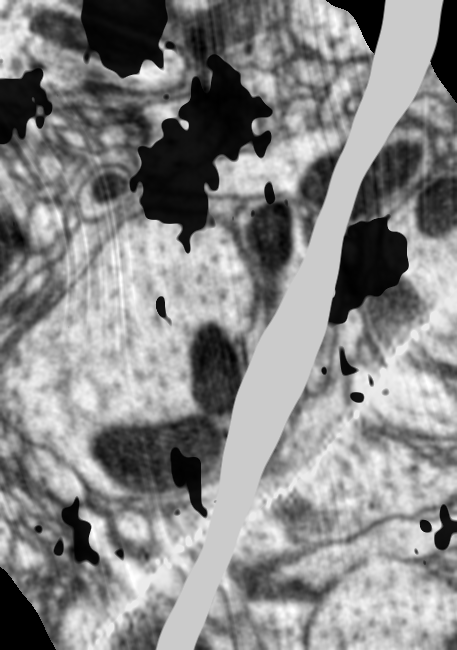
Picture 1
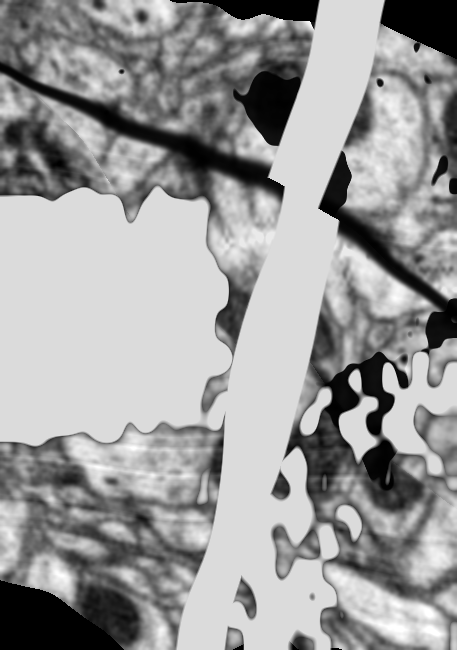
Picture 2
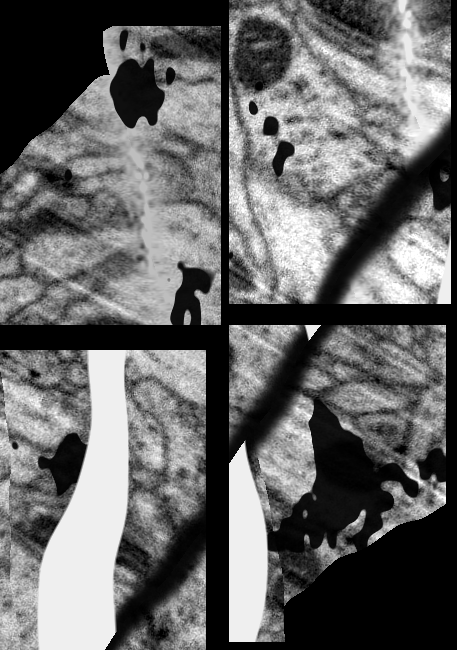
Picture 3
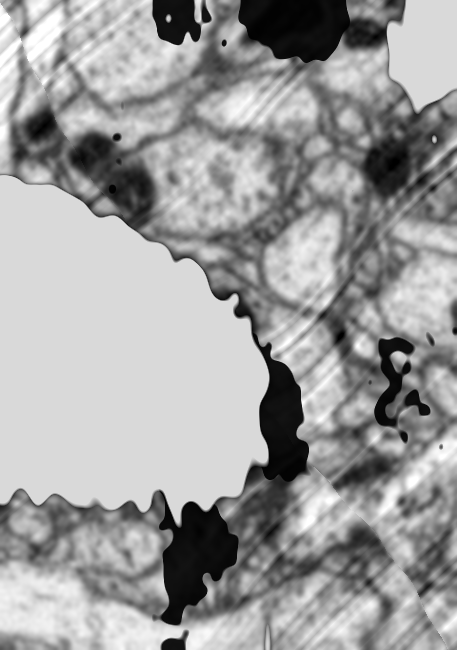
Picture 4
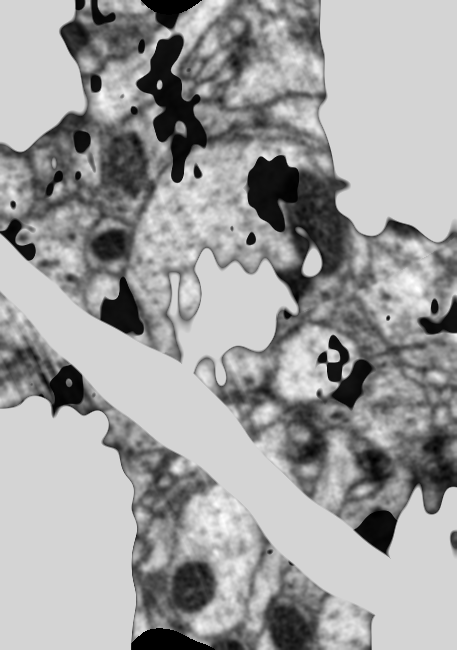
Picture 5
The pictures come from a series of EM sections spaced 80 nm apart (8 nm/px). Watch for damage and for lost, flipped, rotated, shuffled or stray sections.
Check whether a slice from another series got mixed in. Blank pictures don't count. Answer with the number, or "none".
none

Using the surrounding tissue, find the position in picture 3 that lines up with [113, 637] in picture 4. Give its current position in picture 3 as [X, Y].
[193, 369]

